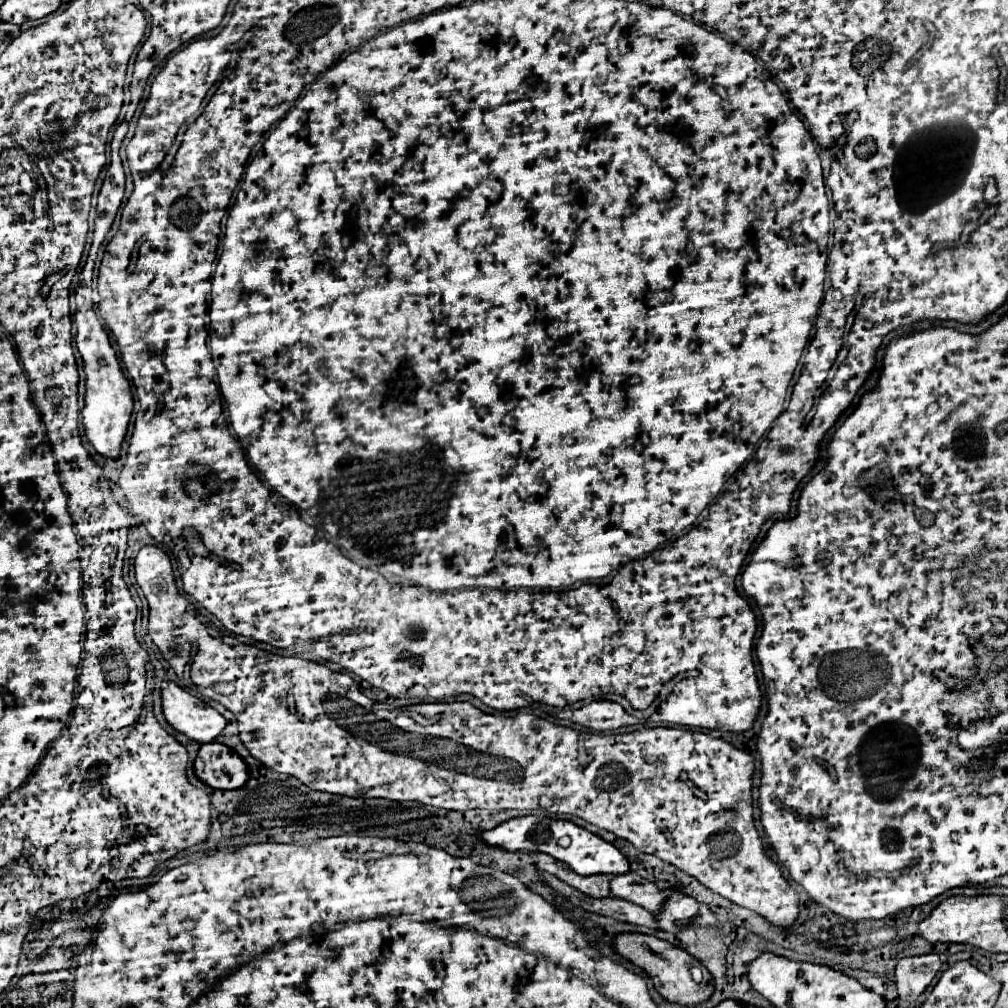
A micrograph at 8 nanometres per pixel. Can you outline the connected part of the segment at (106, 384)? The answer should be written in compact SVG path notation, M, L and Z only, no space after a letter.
M75 315L73 317L77 334L77 350L79 350L79 354L81 354L81 358L83 358L83 366L85 366L85 408L83 408L83 412L81 412L81 414L83 414L85 436L87 436L87 440L93 444L93 448L95 448L101 456L117 458L117 456L119 456L119 450L121 450L121 444L123 444L123 440L125 440L125 434L127 434L127 426L129 426L129 420L131 420L131 412L133 412L133 394L131 394L131 386L129 386L127 378L123 376L123 370L121 370L121 364L119 364L119 360L117 360L117 354L115 354L115 350L113 350L111 342L109 342L109 334L107 334L107 332L105 332L105 328L99 324L99 320L97 320L97 318L87 318L83 324L79 324L79 326L77 326Z

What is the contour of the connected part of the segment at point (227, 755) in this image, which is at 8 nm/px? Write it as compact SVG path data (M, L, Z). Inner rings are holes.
M203 744L195 758L195 776L211 788L235 790L249 778L241 756L225 744Z

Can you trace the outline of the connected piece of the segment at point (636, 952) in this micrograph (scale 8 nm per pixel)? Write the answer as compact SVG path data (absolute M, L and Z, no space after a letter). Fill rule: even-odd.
M619 934L615 938L615 950L623 958L633 962L635 966L643 968L653 978L655 990L669 1002L675 1002L681 1006L697 1006L697 1004L709 1000L713 990L715 990L715 982L713 982L709 970L705 966L701 966L691 954L687 954L685 950L681 950L681 948L677 948L665 940L659 940L659 938L649 936L649 934ZM693 966L701 966L701 970L703 970L703 982L701 984L697 984L691 978L689 970Z

